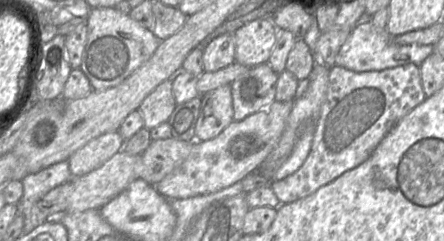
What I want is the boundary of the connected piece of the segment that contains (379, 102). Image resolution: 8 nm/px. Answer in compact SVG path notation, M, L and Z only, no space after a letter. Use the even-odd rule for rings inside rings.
M412 63L382 71L361 73L339 66L332 67L329 71L326 97L315 126L310 152L296 172L280 181L272 182L271 189L281 204L291 203L313 194L346 171L366 161L388 132L426 98L421 84L420 69Z

